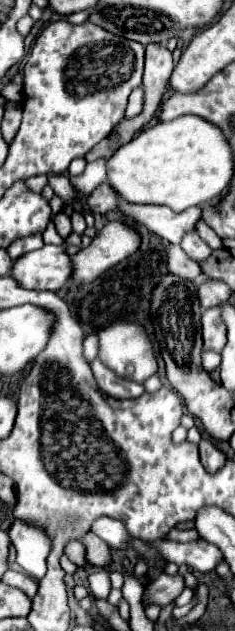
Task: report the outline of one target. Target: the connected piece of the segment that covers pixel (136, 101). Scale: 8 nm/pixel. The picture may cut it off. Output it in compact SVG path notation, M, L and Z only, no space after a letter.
M135 87L131 97L129 97L129 107L127 107L127 117L135 117L139 115L143 109L143 87Z

